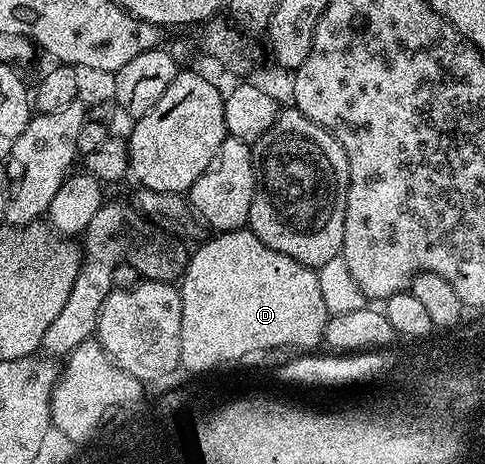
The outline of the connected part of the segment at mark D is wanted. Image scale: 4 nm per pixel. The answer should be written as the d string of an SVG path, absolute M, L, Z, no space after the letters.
M249 228L218 232L210 237L214 238L189 255L186 273L180 279L180 352L188 352L190 366L214 366L215 360L235 358L240 352L254 350L255 344L312 342L318 346L323 341L328 315L324 296L320 296L317 269L268 248Z

